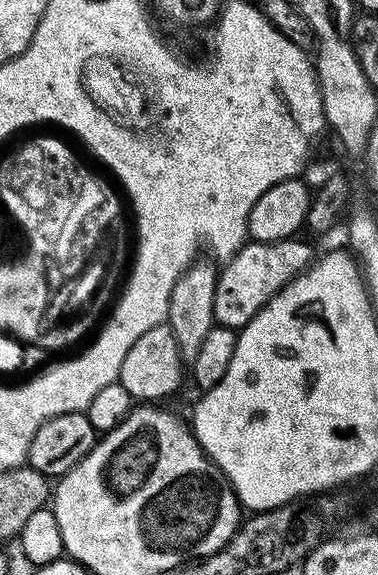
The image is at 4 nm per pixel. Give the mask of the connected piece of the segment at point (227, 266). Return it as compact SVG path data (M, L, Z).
M301 239L287 241L253 241L241 245L235 255L223 262L216 279L214 291L214 319L216 325L241 330L282 287L286 287L300 273L304 272L314 260L314 252Z

